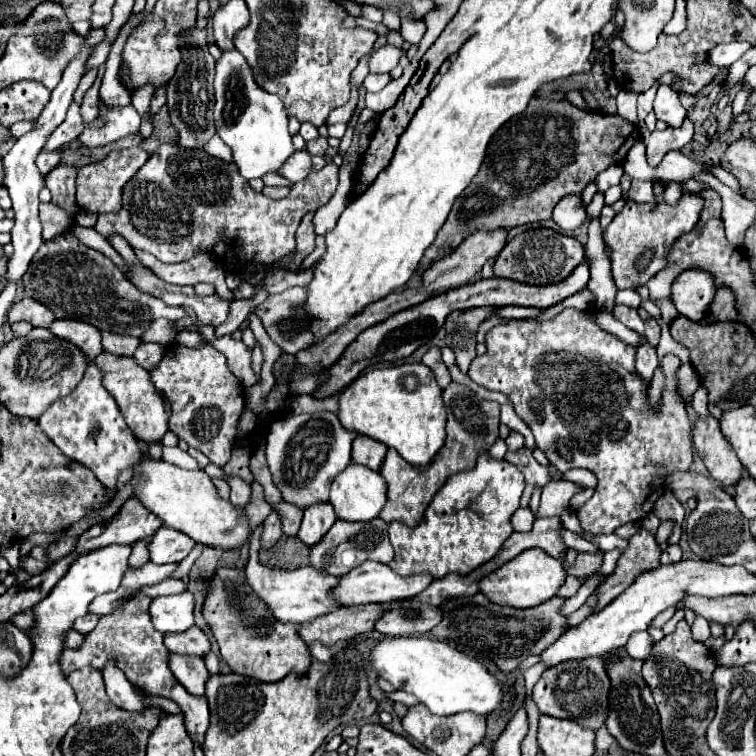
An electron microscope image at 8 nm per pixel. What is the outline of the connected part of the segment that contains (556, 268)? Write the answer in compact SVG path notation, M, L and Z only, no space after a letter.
M546 227L528 229L504 245L494 261L494 275L530 285L550 285L566 279L578 263L584 261L584 247L578 239L556 233Z

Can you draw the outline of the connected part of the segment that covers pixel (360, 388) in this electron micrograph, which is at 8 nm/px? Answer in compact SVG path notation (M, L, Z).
M422 363L372 369L360 375L344 389L338 417L346 429L394 447L400 457L414 467L426 465L446 441L446 409L442 389L434 379L432 369Z

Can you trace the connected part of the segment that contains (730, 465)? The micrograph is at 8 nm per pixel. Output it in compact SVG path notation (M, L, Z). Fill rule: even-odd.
M708 415L707 422L697 420L693 432L694 447L710 475L726 487L732 487L742 477L742 463L738 463L730 443L722 437L718 419Z

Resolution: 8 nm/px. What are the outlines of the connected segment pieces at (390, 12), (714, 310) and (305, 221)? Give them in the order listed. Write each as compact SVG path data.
M384 8L382 23L389 30L399 30L401 26L401 20L398 12L394 8Z
M720 287L714 297L714 303L710 307L710 313L718 321L734 321L734 319L738 319L738 311L736 311L734 301L736 301L734 291L730 291L730 287Z
M314 211L306 213L302 217L302 223L300 223L298 231L296 231L296 251L298 251L298 255L294 255L294 259L286 265L286 269L290 269L290 271L296 271L300 267L300 263L314 251L316 233L314 233L312 219L314 219Z

